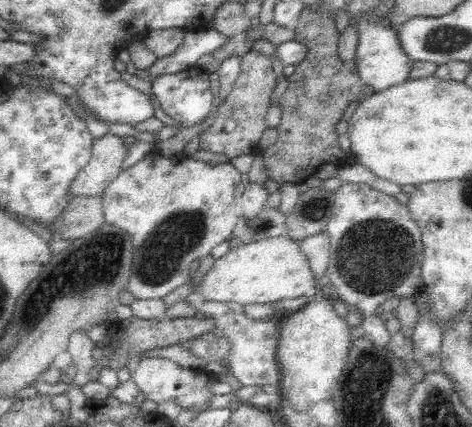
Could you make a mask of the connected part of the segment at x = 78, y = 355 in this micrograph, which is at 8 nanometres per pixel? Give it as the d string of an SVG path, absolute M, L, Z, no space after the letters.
M74 333L70 337L67 352L72 358L72 365L76 368L76 377L72 386L82 388L86 383L92 381L92 371L96 367L93 357L93 348L95 345L87 337L87 333Z

